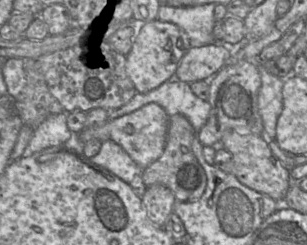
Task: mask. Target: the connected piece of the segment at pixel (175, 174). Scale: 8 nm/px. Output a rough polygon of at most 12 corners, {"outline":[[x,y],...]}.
{"outline":[[170,116],[164,152],[143,169],[147,187],[193,202],[207,176],[192,151],[195,131]]}

